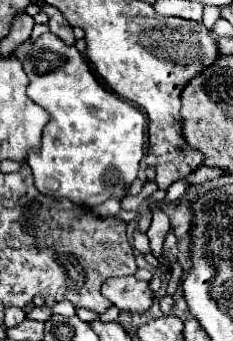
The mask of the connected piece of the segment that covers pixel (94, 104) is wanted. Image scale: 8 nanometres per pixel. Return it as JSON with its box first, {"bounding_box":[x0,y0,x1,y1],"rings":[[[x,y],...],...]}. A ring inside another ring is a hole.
{"bounding_box":[18,33,144,207],"rings":[[[44,33],[36,41],[24,41],[18,49],[24,71],[30,79],[28,97],[50,111],[50,121],[42,133],[42,145],[38,151],[28,153],[28,165],[34,173],[36,189],[44,195],[56,199],[70,199],[72,203],[84,207],[96,207],[106,199],[124,199],[128,187],[138,175],[140,159],[144,155],[144,115],[142,111],[106,91],[98,79],[92,75],[86,59],[78,53],[76,47],[64,45],[54,33]]]}

